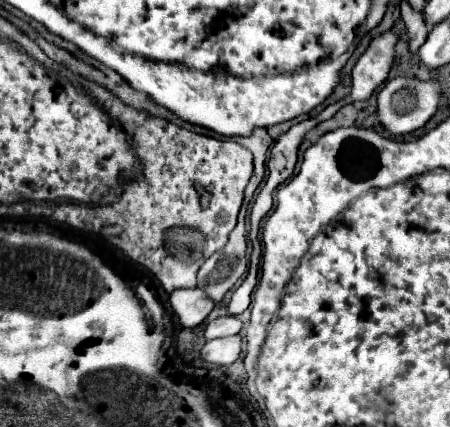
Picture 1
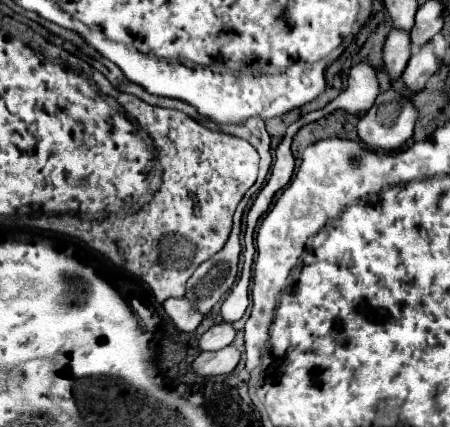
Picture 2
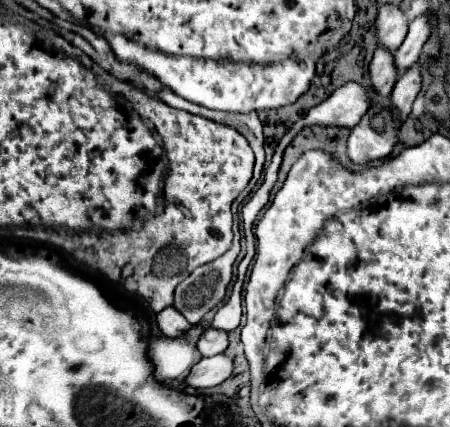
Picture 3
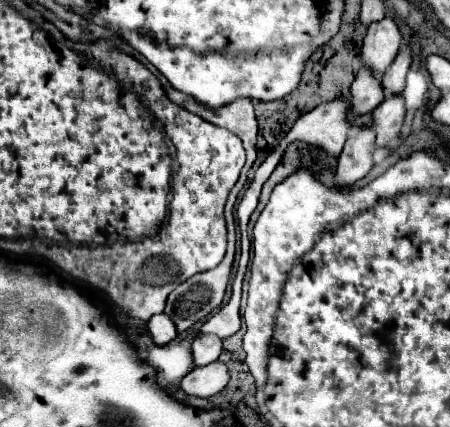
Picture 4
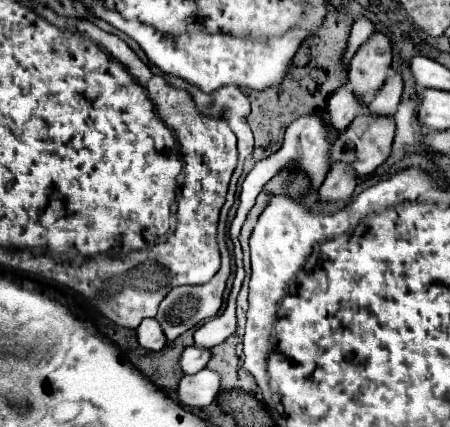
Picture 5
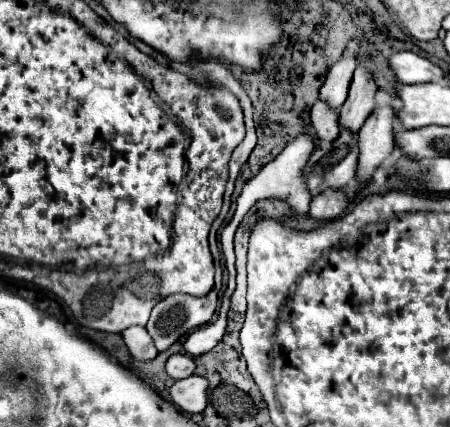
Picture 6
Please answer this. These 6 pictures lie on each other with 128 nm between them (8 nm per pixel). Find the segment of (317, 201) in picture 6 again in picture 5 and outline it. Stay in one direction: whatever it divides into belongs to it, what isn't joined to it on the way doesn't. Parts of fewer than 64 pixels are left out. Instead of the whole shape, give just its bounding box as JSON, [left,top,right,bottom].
[320,162,356,202]

